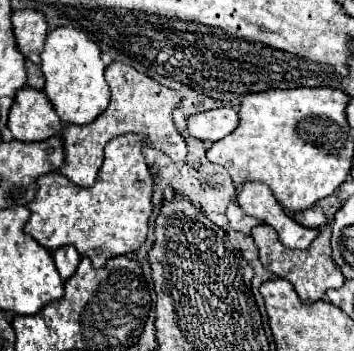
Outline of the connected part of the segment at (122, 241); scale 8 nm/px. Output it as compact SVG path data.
M124 134L110 140L104 148L104 164L94 186L80 188L60 172L40 176L38 194L28 204L30 220L24 232L48 250L72 244L82 256L92 260L94 268L102 268L106 260L136 252L148 234L148 218L152 214L154 180L146 166L142 136Z

